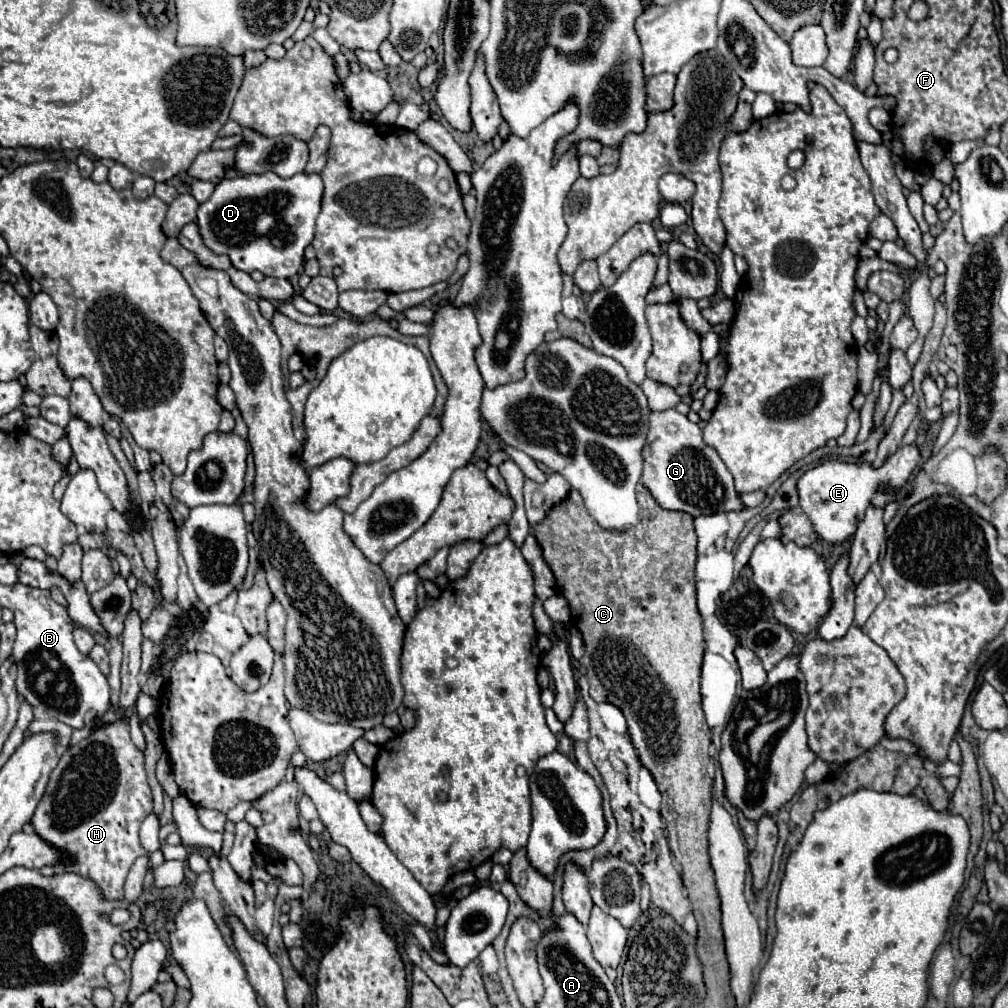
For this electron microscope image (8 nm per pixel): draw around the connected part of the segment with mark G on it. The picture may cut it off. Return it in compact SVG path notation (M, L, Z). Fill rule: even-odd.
M676 410L650 414L650 430L642 448L642 458L642 484L666 510L682 510L690 516L700 516L744 508L738 500L738 492L734 492L732 474L724 466L716 450L704 444L700 426L692 424L684 414Z

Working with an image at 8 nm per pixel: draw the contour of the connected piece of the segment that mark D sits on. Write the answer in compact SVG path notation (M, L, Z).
M276 172L262 174L236 174L234 178L224 178L216 184L212 196L198 208L198 230L210 252L216 256L224 254L230 258L232 266L252 274L260 270L264 276L272 278L292 278L300 272L304 264L304 250L314 240L314 224L320 212L324 194L324 184L320 174L300 172L292 178L280 178Z

